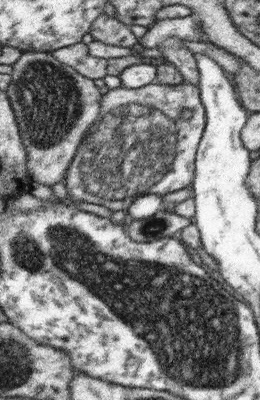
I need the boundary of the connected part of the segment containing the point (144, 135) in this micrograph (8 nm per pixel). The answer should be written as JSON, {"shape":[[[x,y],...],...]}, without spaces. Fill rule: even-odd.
{"shape":[[[154,82],[139,89],[118,87],[104,95],[100,103],[104,118],[100,118],[88,134],[76,164],[64,178],[70,202],[97,203],[112,212],[126,210],[137,220],[162,210],[162,197],[167,193],[190,188],[197,153],[188,153],[194,147],[192,135],[184,133],[184,129],[182,135],[172,130],[175,124],[172,119],[178,119],[178,115],[166,105],[166,91],[166,86]],[[180,145],[184,145],[184,149]]]}

